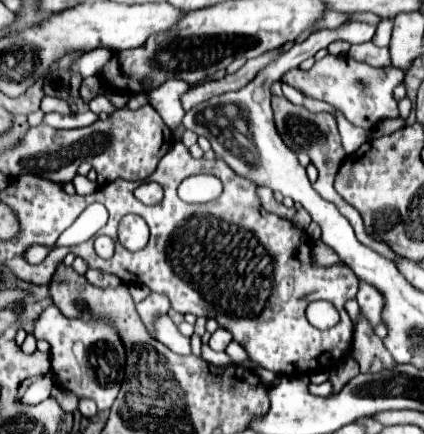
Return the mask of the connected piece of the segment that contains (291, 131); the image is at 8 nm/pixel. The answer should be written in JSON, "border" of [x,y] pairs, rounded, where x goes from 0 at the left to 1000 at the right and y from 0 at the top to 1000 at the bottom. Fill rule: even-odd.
{"border":[[[642,219],[642,251],[646,251],[651,297],[656,297],[660,316],[665,316],[665,325],[670,325],[693,353],[722,353],[722,357],[731,362],[731,371],[745,380],[745,389],[750,389],[755,403],[750,403],[750,417],[741,422],[741,435],[755,445],[755,454],[764,454],[769,463],[783,463],[783,468],[797,477],[797,486],[802,486],[802,491],[825,509],[825,518],[835,523],[840,546],[844,546],[844,555],[849,555],[854,565],[882,574],[882,578],[896,583],[901,592],[910,588],[915,597],[939,601],[939,588],[934,588],[910,560],[877,551],[877,546],[858,532],[858,514],[854,514],[849,491],[844,491],[830,472],[821,472],[821,468],[788,440],[788,408],[792,408],[792,399],[797,399],[797,389],[802,389],[802,380],[807,380],[807,371],[811,371],[811,362],[816,362],[811,339],[807,339],[807,329],[802,329],[802,311],[797,311],[797,293],[792,293],[788,265],[778,265],[778,260],[736,260],[736,256],[726,256],[722,247],[703,247],[703,242],[684,237],[670,219]]]}

